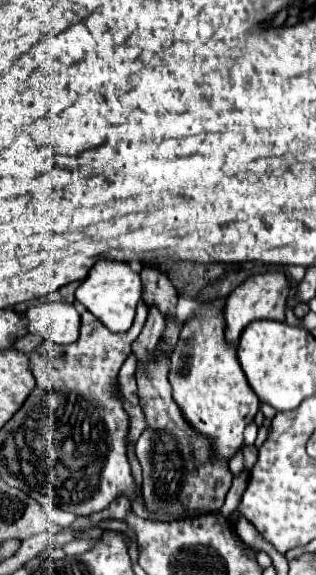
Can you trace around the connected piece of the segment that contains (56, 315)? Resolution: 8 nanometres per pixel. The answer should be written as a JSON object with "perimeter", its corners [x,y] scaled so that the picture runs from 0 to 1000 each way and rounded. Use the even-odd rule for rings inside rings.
{"perimeter":[[[136,525],[79,543],[92,557],[92,577],[174,598],[231,598],[250,588],[256,550],[231,529]]]}

